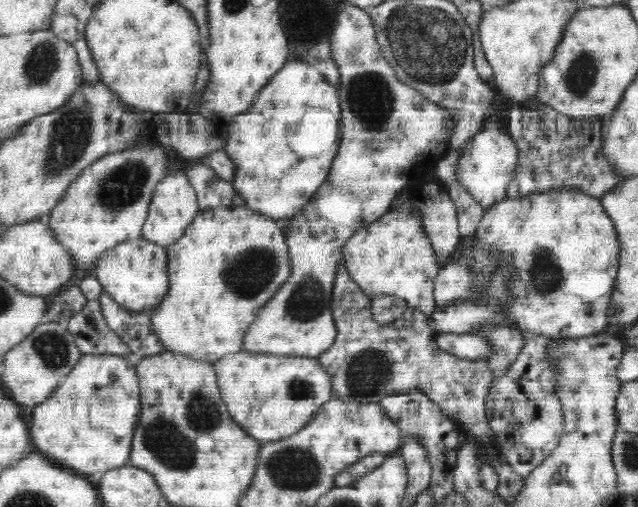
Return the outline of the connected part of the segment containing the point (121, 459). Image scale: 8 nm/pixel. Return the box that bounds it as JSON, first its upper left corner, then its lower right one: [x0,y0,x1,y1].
[29,354,138,474]

